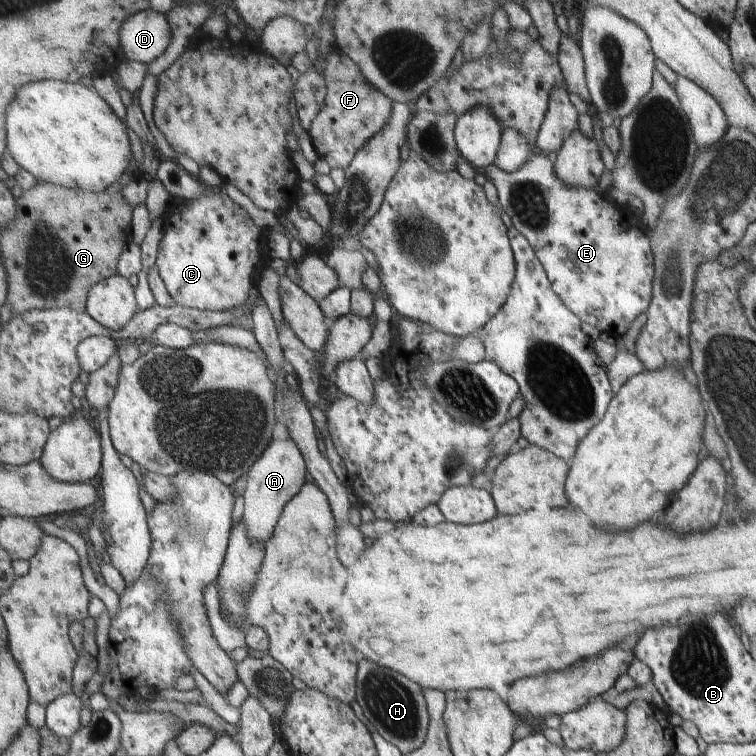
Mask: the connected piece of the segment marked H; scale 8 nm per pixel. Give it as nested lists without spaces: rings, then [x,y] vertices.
[[[361,656],[358,665],[357,702],[372,726],[385,740],[395,744],[403,755],[426,744],[430,730],[430,713],[425,690],[419,684]]]

